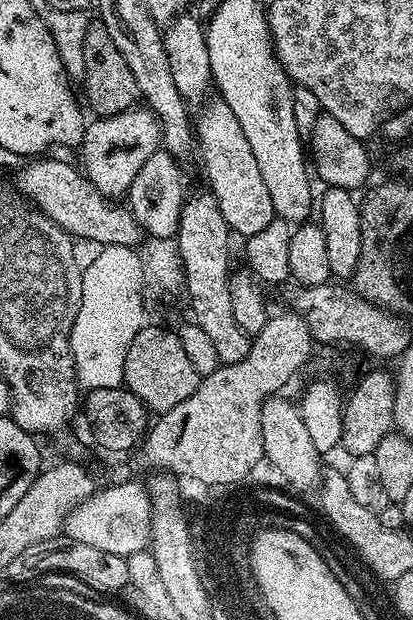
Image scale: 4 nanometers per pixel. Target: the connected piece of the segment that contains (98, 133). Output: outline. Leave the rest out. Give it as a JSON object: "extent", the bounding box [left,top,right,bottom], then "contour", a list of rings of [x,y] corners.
{"extent":[80,108,162,200],"contour":[[[131,108],[113,114],[107,118],[98,116],[85,123],[80,169],[105,198],[122,200],[132,188],[132,180],[136,180],[136,172],[144,168],[144,160],[152,156],[162,146],[162,126],[158,117],[148,108]]]}

